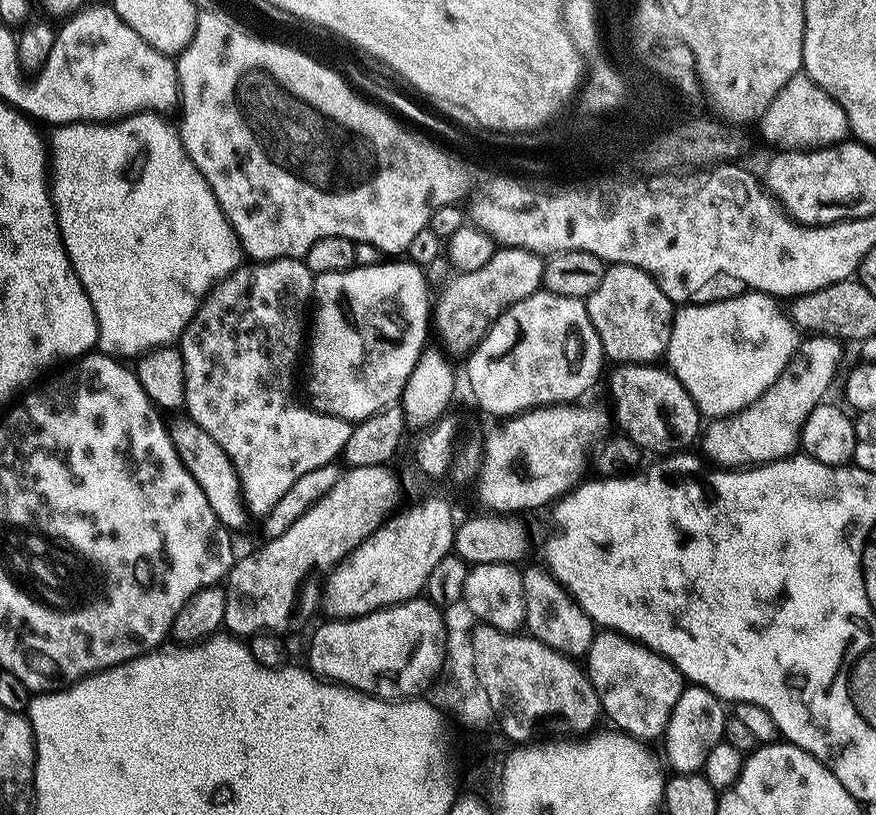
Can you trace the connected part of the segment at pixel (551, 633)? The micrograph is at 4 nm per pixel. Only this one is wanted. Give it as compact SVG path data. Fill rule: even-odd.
M524 568L524 597L526 598L526 614L524 622L527 631L536 640L540 640L563 656L573 658L587 657L592 638L598 628L592 619L580 609L571 594L558 581L551 571L540 568Z

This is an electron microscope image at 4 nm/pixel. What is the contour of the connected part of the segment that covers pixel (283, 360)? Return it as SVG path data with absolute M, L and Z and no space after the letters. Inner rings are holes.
M303 259L245 263L205 296L196 317L184 327L178 341L184 359L187 415L226 450L240 479L247 511L257 518L267 516L274 502L278 502L302 474L333 463L343 453L353 430L349 421L327 416L308 406L303 408L292 393L292 375L306 348L306 321L313 296L314 273L304 265Z

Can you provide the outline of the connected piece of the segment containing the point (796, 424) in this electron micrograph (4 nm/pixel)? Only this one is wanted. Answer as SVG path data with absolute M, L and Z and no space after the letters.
M812 334L804 339L799 341L791 362L782 370L780 377L753 404L746 406L741 412L733 412L731 416L713 419L709 423L712 425L709 428L707 425L703 429L704 452L716 463L713 465L736 470L741 466L771 464L773 460L783 460L797 451L800 444L800 433L806 418L827 397L824 395L827 394L828 387L831 386L832 379L836 376L836 367L840 364L840 348L842 348L841 341L830 336Z

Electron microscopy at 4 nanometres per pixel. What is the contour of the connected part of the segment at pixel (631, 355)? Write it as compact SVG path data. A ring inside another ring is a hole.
M608 264L598 290L586 298L586 303L588 317L609 361L617 360L620 366L648 366L667 353L674 301L662 294L658 282L648 272L629 264Z

